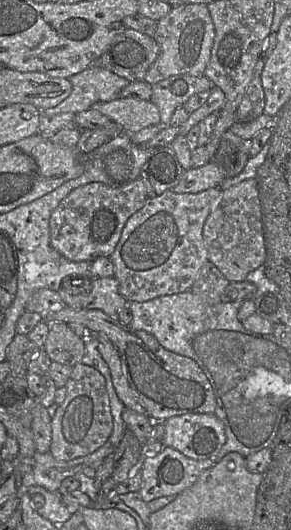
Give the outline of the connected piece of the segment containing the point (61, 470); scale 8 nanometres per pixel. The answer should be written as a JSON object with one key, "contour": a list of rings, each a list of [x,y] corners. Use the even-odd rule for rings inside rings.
{"contour":[[[36,451],[33,458],[35,467],[31,472],[21,476],[20,484],[26,489],[31,486],[41,486],[50,492],[58,492],[63,480],[82,473],[86,467],[91,467],[98,461],[95,452],[70,461],[59,461],[50,452]]]}

